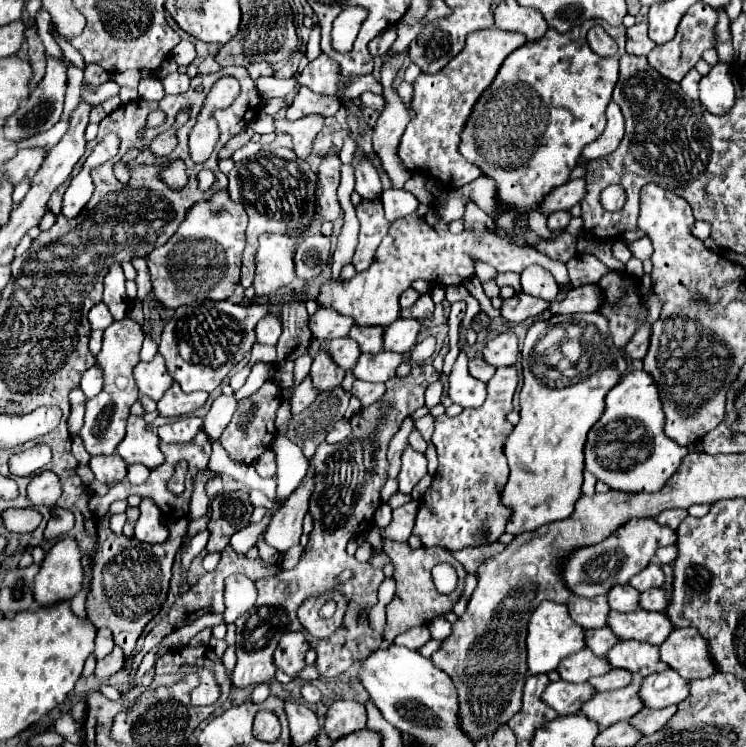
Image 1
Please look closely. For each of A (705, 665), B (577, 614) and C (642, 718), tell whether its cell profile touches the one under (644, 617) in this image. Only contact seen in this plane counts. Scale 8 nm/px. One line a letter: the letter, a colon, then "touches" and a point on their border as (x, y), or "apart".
A: touches (667, 637)
B: touches (607, 617)
C: apart

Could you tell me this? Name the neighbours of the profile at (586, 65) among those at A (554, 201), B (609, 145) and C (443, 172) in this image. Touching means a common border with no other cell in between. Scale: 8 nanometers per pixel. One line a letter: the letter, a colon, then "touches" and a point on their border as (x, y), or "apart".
A: touches (551, 191)
B: touches (600, 134)
C: touches (471, 111)

